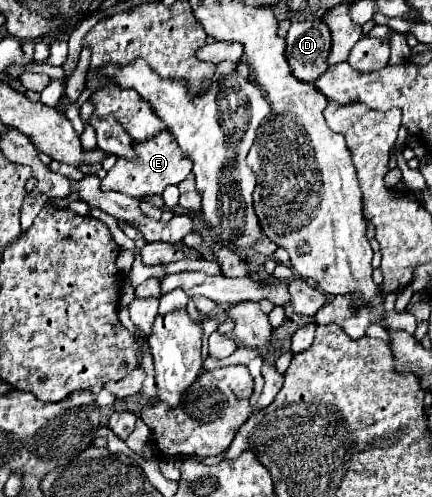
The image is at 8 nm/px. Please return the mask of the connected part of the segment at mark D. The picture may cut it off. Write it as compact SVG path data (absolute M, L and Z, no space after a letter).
M322 21L292 23L290 31L286 35L286 59L290 63L290 69L292 69L294 77L302 79L302 81L308 81L308 83L316 81L328 69L326 57L330 53L330 43L332 43L330 31Z

